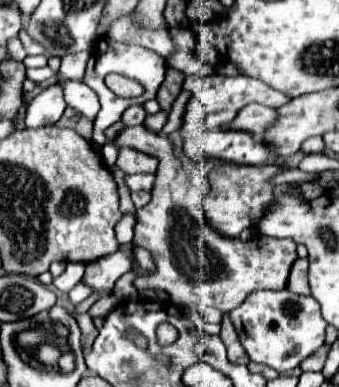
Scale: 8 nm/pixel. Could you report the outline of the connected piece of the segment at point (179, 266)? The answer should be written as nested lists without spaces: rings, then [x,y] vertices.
[[[145,126],[123,128],[119,136],[113,140],[115,146],[133,148],[143,154],[159,158],[157,184],[153,190],[153,198],[147,206],[137,210],[135,222],[135,246],[151,252],[157,272],[149,282],[151,288],[163,288],[173,302],[173,276],[185,276],[185,290],[201,288],[197,292],[197,304],[203,306],[199,294],[203,296],[203,288],[211,288],[213,296],[205,300],[205,306],[215,306],[221,312],[233,310],[251,294],[251,290],[281,290],[287,284],[287,276],[291,264],[297,258],[297,244],[291,239],[277,239],[271,236],[255,235],[251,240],[243,242],[241,238],[227,238],[217,234],[215,228],[209,226],[209,218],[203,210],[203,196],[189,182],[191,174],[183,170],[181,162],[173,156],[173,144],[167,136],[149,132]]]

